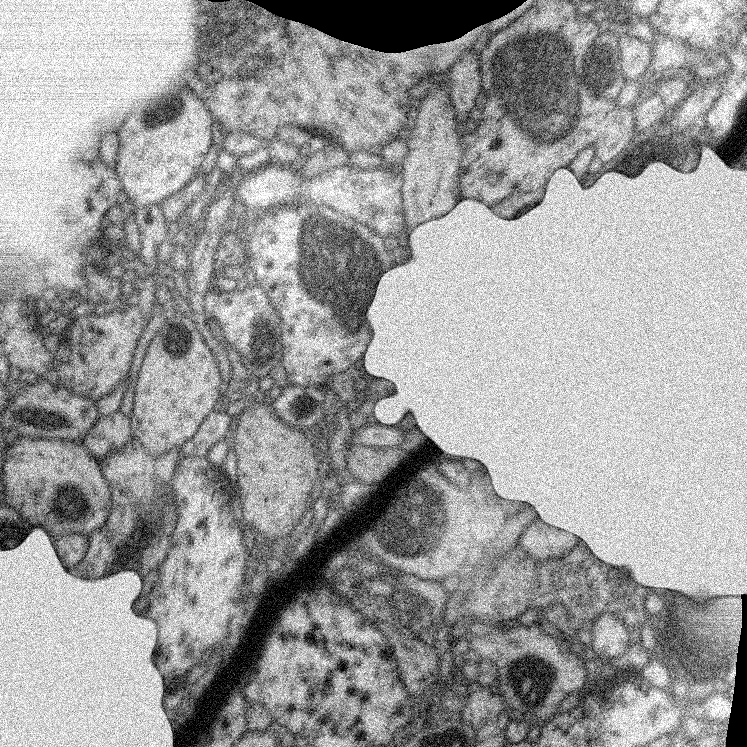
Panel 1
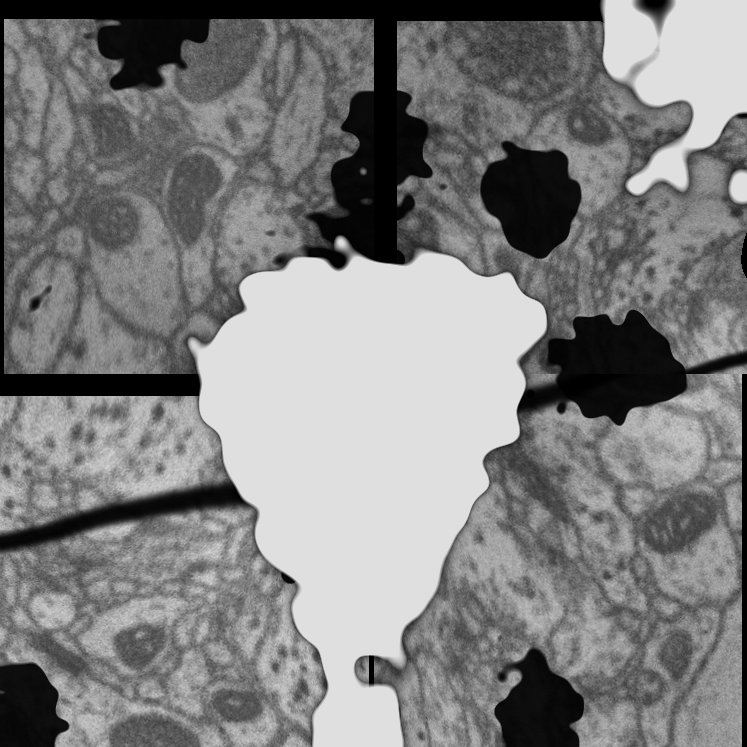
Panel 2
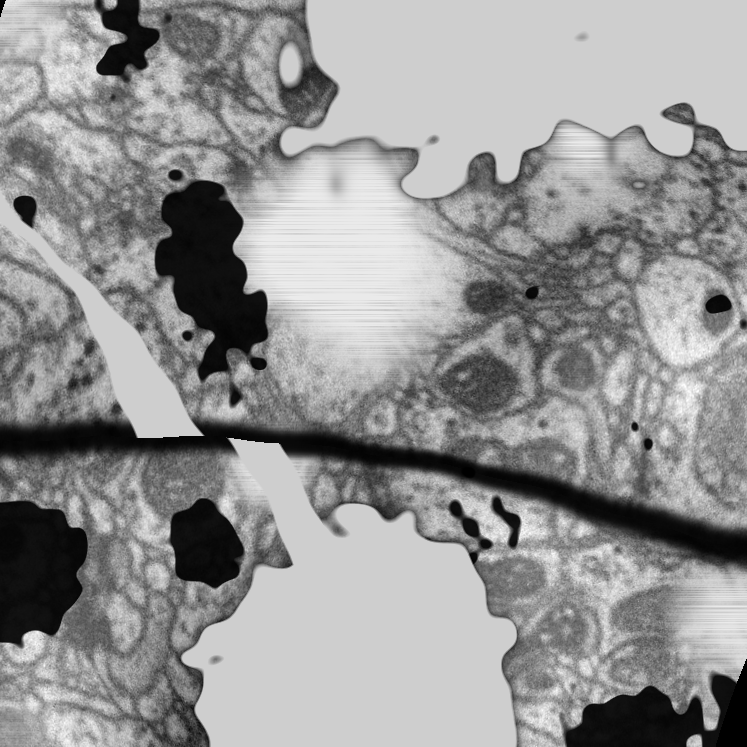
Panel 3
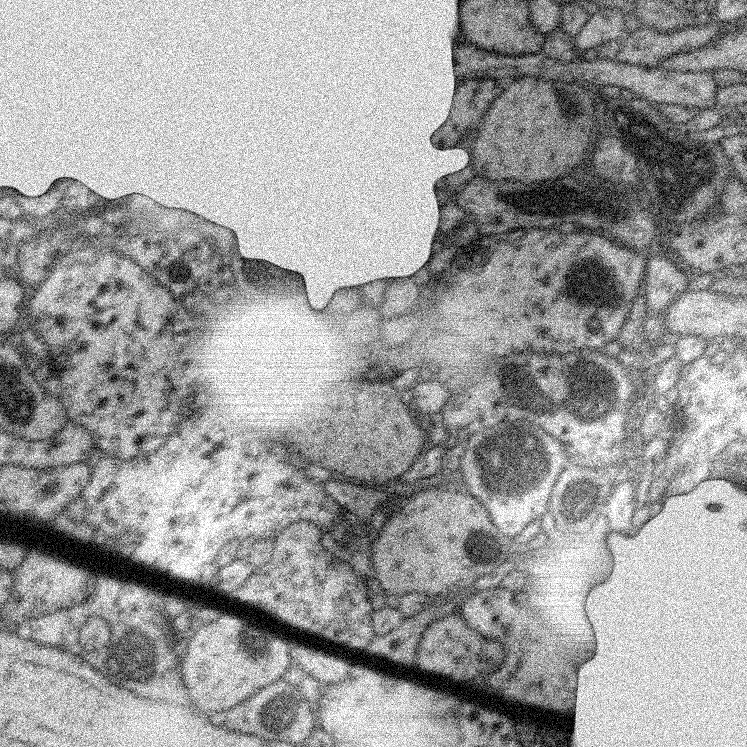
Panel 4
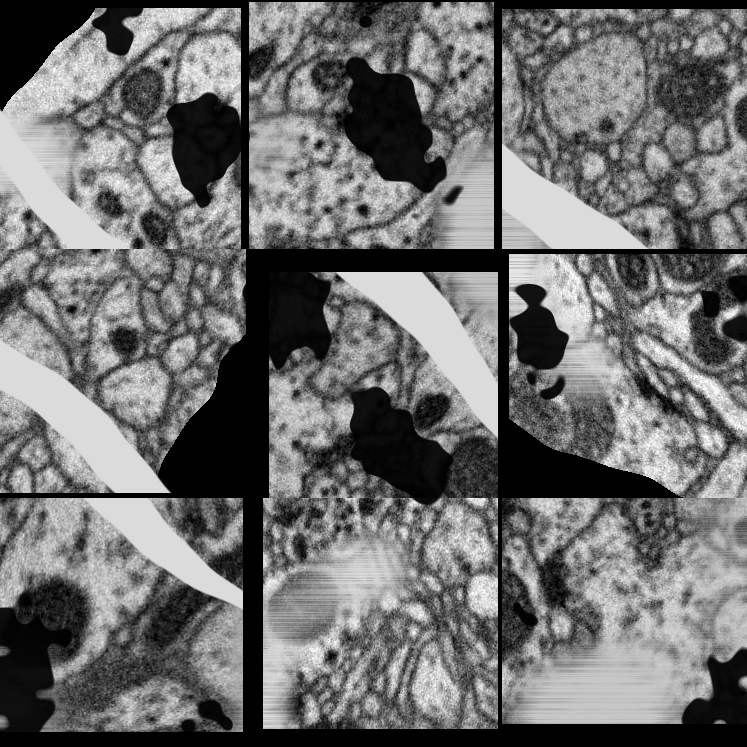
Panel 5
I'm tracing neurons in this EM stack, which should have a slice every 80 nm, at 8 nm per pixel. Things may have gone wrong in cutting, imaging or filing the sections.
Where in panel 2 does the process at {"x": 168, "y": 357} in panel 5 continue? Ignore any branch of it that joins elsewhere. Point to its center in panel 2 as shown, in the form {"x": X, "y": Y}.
{"x": 0, "y": 404}

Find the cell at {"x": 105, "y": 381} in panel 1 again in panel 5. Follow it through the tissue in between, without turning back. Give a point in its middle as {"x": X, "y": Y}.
{"x": 364, "y": 344}

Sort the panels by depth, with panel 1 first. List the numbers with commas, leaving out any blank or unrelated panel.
1, 2, 3, 4, 5

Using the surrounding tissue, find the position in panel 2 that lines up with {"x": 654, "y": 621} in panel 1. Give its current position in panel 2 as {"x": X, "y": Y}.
{"x": 7, "y": 596}

